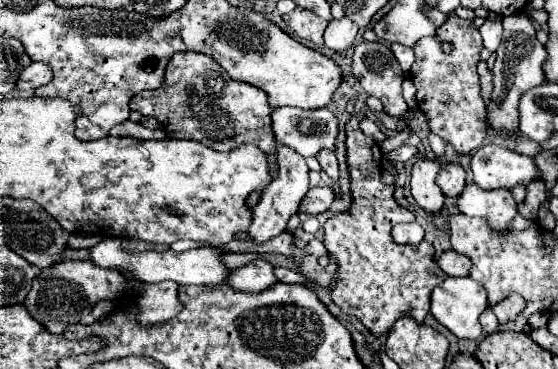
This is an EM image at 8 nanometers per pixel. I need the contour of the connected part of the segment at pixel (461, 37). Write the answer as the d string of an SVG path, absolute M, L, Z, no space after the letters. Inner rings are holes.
M451 16L435 36L421 38L415 44L415 64L411 66L411 80L417 88L417 106L429 118L429 128L433 134L445 138L445 142L453 144L457 152L469 154L483 144L487 120L485 120L485 102L481 98L479 86L479 52L481 52L481 36L473 22ZM441 44L453 44L449 54L443 52Z

